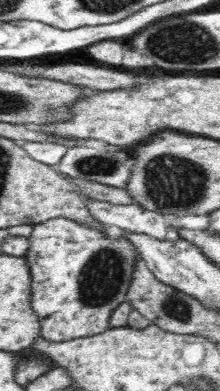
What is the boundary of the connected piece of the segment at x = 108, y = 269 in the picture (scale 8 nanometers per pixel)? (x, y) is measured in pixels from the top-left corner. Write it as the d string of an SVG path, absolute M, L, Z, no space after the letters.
M63 217L35 224L26 257L32 275L31 305L40 319L43 339L61 343L110 328L113 309L127 302L134 262L140 257L135 246L118 235L118 240L111 240L95 228Z

